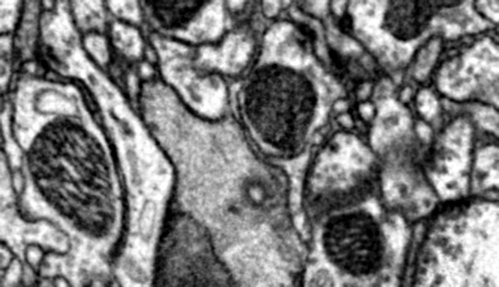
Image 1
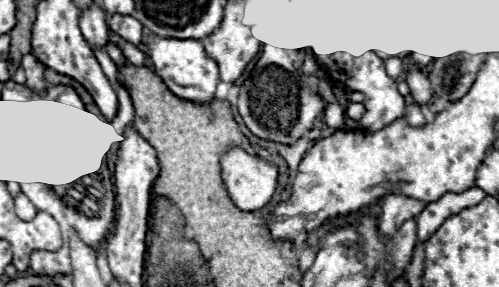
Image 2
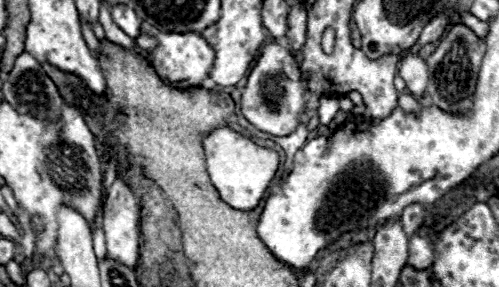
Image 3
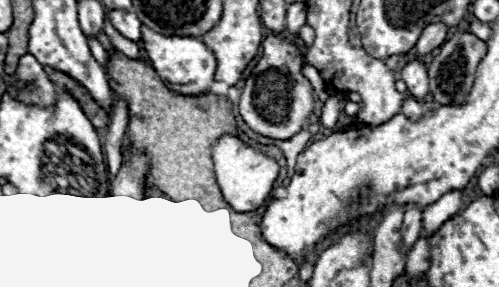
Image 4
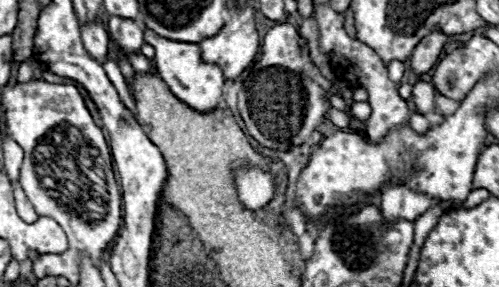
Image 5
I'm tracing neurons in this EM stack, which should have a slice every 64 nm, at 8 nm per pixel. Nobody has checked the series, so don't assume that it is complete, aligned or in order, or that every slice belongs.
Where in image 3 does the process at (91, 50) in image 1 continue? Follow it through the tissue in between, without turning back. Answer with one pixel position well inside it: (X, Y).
(88, 4)

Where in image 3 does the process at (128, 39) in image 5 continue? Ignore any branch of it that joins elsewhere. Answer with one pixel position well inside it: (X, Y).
(125, 17)

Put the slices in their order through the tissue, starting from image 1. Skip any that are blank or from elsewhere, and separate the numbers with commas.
1, 5, 2, 4, 3

